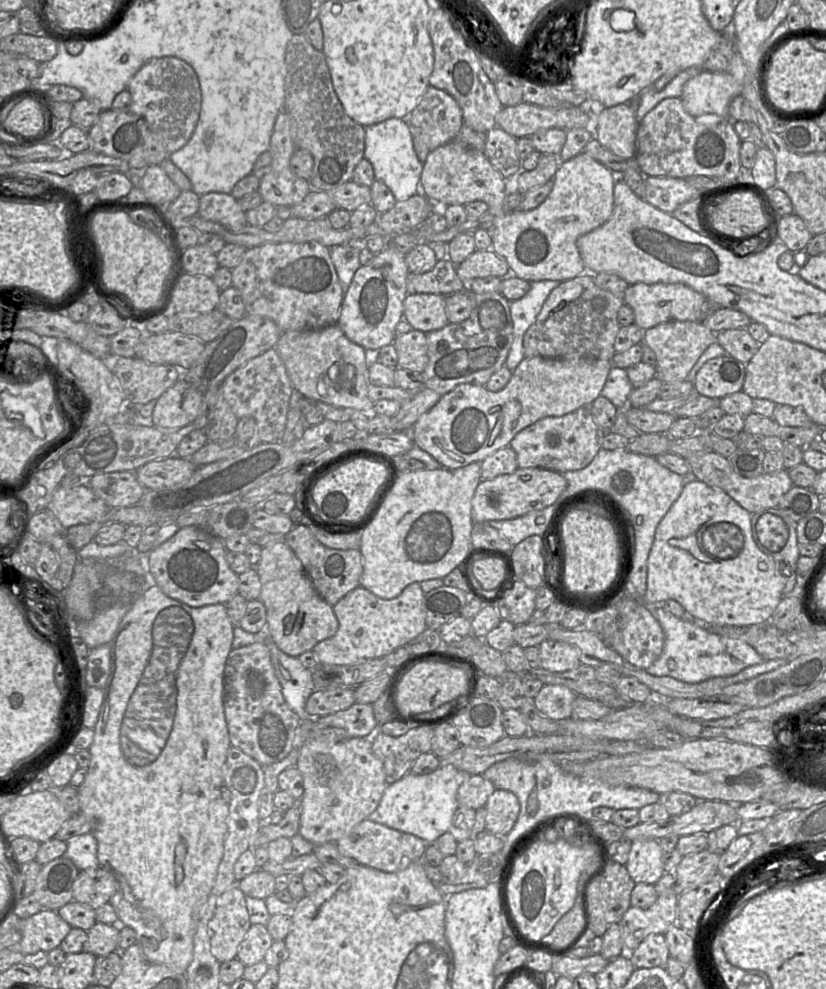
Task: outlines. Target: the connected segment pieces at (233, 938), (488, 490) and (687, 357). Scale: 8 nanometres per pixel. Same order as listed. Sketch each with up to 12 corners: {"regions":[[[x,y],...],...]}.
{"regions":[[[237,885],[217,899],[207,934],[220,963],[237,958],[252,925]],[[517,468],[481,480],[475,522],[552,505],[567,487],[558,471]],[[702,322],[645,330],[662,382],[686,380],[716,333]]]}

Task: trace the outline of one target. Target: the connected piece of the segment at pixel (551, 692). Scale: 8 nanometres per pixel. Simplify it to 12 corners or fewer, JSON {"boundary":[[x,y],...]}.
{"boundary":[[544,684],[534,698],[541,714],[566,721],[577,695],[559,684]]}

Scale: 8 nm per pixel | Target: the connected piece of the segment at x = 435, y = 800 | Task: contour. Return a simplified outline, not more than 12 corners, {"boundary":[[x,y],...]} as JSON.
{"boundary":[[447,765],[387,785],[367,819],[427,844],[469,774]]}

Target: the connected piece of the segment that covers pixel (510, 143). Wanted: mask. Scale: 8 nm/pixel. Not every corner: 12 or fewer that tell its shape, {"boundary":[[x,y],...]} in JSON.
{"boundary":[[498,126],[484,154],[503,178],[523,170],[517,139]]}

